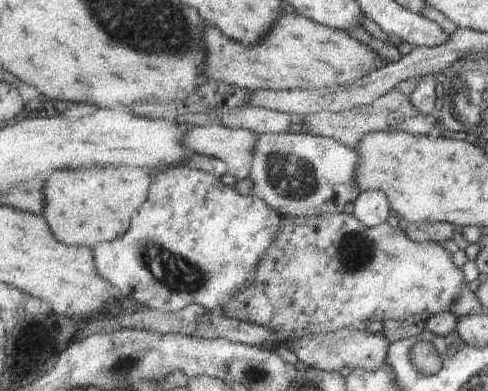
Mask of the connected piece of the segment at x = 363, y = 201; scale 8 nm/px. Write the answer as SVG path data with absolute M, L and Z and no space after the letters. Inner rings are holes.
M381 191L362 192L354 202L353 215L366 227L382 225L393 214L388 196Z

